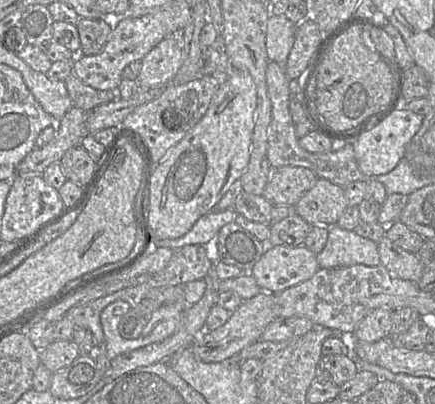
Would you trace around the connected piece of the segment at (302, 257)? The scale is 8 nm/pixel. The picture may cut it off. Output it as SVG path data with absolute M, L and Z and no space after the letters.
M304 245L266 246L250 274L263 292L280 293L309 280L320 269L316 256Z

